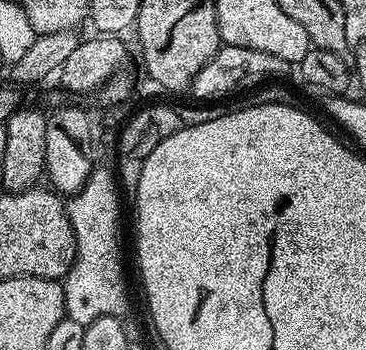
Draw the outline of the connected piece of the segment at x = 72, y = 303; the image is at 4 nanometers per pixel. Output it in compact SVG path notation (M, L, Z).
M95 166L82 190L65 204L75 235L75 261L61 281L67 306L65 316L85 326L102 316L122 317L127 308L127 280L119 257L119 192L116 173Z

